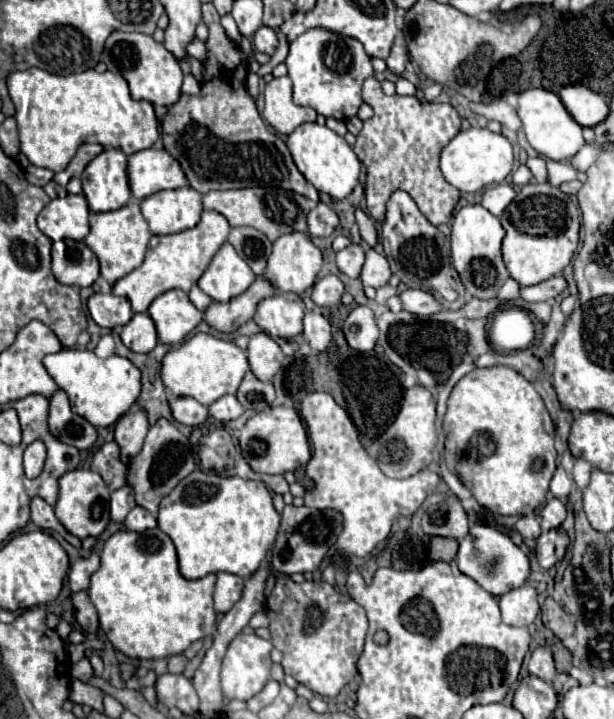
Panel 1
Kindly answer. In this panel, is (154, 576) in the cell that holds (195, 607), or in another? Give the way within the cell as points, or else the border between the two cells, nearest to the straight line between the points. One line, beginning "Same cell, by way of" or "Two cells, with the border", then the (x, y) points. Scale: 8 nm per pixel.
Same cell, by way of (174, 592)

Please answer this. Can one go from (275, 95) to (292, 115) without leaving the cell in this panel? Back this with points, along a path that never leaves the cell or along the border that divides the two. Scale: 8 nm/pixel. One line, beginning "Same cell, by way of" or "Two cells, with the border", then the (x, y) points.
Same cell, by way of (281, 106)

